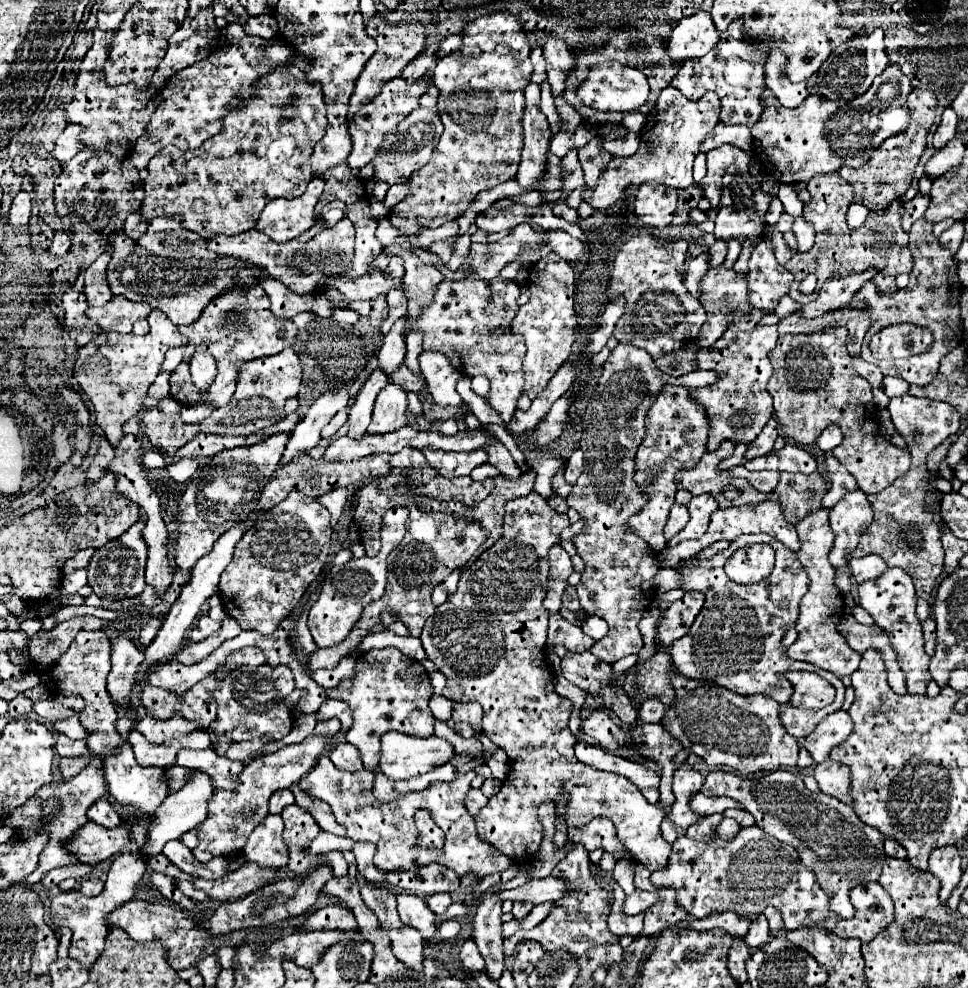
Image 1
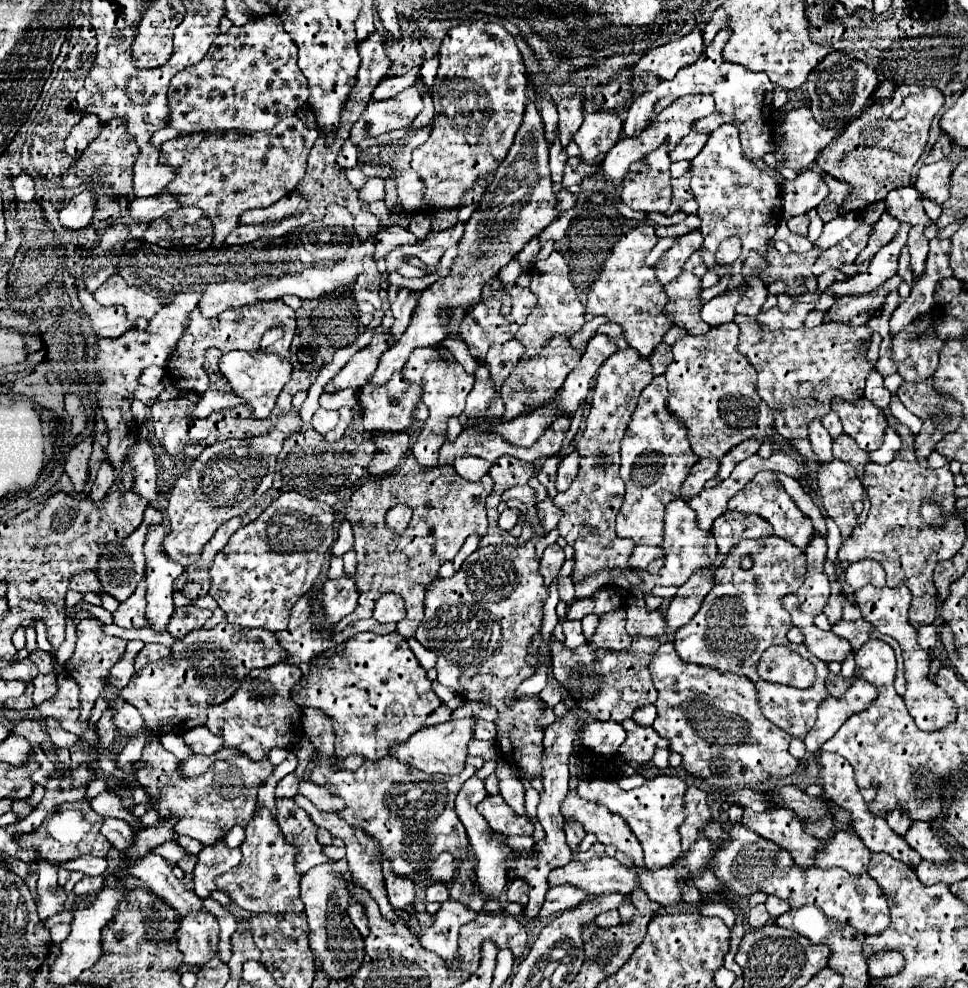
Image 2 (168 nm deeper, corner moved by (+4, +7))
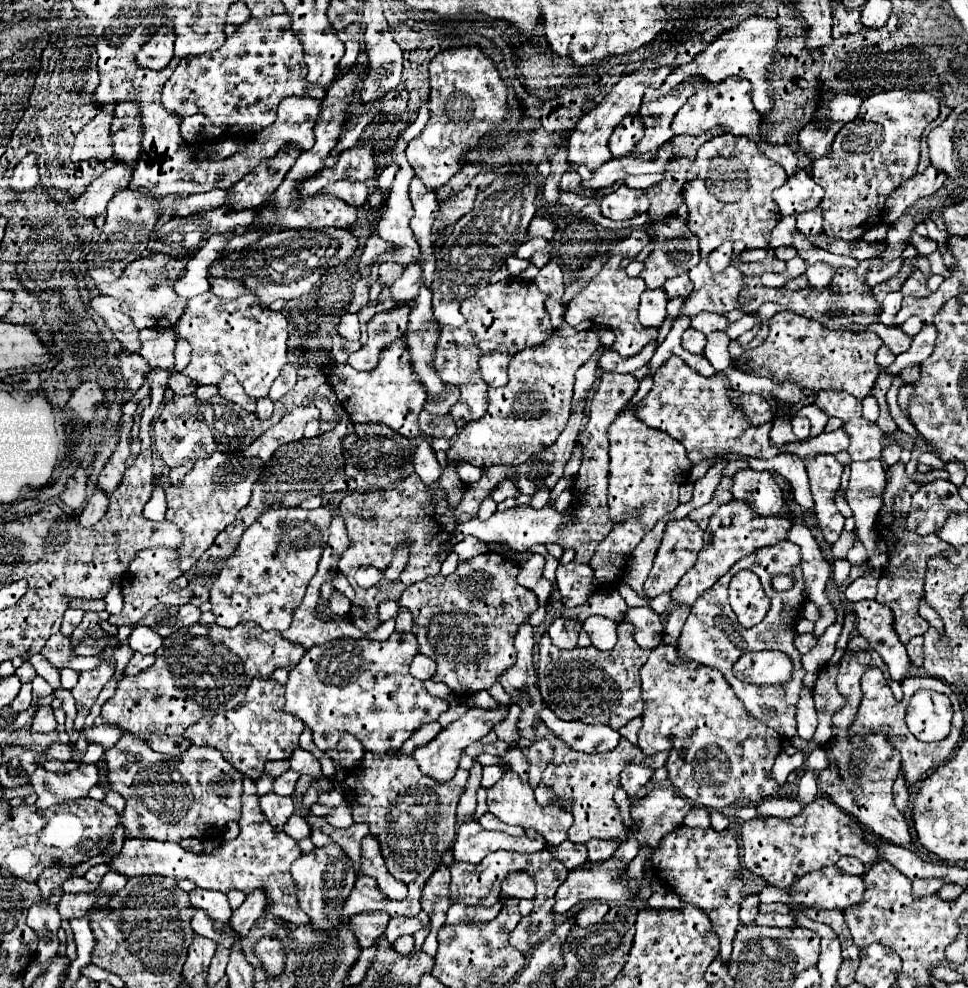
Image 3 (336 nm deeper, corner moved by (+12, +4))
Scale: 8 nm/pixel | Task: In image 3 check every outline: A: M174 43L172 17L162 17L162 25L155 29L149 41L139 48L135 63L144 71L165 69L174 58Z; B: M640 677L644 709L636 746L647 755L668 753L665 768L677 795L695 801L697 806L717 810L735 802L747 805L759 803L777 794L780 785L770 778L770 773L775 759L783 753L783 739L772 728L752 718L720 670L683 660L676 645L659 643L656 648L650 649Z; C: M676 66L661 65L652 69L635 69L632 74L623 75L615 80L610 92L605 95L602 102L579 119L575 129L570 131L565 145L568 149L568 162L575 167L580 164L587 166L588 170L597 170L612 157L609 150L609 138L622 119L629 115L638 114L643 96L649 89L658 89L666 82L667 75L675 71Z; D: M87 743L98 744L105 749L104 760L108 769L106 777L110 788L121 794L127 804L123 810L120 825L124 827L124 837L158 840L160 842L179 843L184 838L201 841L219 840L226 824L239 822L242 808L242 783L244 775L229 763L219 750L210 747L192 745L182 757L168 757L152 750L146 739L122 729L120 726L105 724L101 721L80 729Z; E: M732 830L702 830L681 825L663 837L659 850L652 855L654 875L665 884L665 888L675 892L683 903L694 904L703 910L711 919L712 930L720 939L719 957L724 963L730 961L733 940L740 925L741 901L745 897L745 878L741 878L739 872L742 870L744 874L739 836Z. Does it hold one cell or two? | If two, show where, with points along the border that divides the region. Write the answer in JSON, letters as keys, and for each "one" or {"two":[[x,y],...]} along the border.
{"A":"one","B":"one","C":"one","D":{"two":[[125,730],[117,741],[105,751]]},"E":"one"}

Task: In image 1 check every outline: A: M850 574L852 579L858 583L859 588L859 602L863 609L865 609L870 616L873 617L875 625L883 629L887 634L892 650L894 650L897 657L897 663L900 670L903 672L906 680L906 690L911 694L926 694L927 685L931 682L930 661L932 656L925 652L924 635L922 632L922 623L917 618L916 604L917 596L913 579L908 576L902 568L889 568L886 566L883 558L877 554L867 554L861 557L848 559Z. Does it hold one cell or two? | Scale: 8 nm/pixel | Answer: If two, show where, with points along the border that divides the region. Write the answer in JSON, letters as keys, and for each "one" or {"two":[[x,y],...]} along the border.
{"A":{"two":[[887,566],[876,577],[866,579],[858,584]]}}

